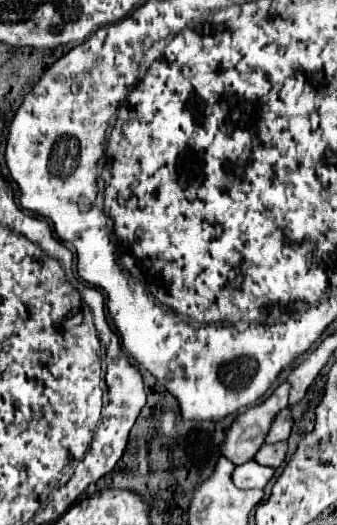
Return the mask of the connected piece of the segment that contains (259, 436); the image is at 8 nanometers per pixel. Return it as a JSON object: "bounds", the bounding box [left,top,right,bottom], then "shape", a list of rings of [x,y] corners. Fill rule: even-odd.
{"bounds":[222,383,290,465],"shape":[[[282,383],[264,403],[250,407],[236,417],[222,445],[224,457],[228,457],[236,465],[254,459],[256,449],[264,445],[274,417],[278,415],[278,411],[288,407],[288,391],[290,383]]]}

